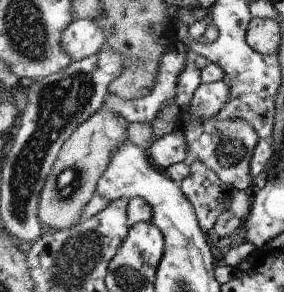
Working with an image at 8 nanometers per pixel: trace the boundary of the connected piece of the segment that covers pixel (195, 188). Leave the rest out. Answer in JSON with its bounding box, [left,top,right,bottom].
[180,163,233,231]

